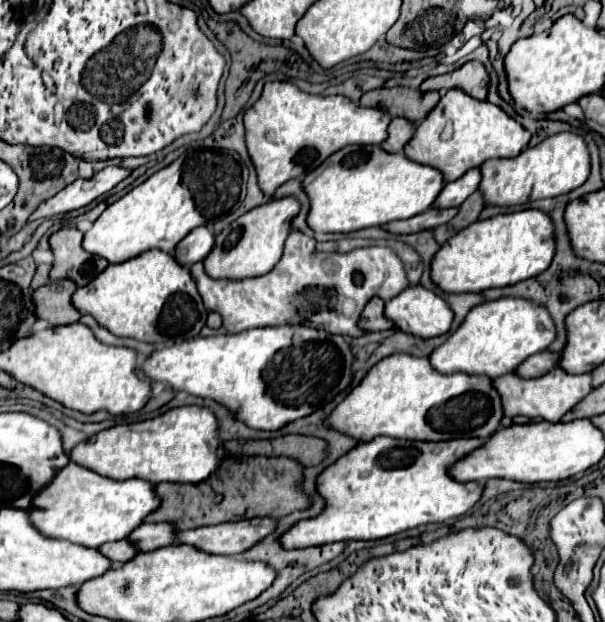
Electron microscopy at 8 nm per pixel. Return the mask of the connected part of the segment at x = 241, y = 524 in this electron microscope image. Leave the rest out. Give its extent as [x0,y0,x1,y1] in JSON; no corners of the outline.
[179,518,275,554]

